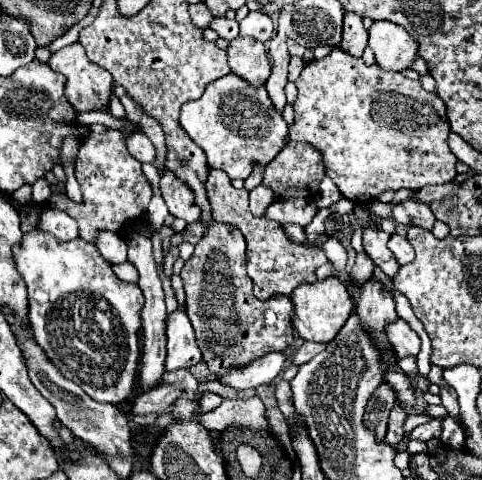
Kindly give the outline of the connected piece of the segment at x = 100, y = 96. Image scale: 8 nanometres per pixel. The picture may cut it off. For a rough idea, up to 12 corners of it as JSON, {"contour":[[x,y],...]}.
{"contour":[[80,42],[48,64],[66,76],[76,110],[106,110],[112,76],[86,58]]}

